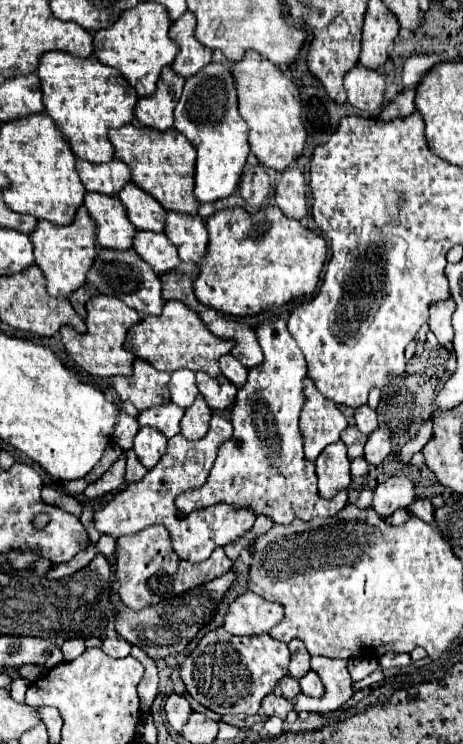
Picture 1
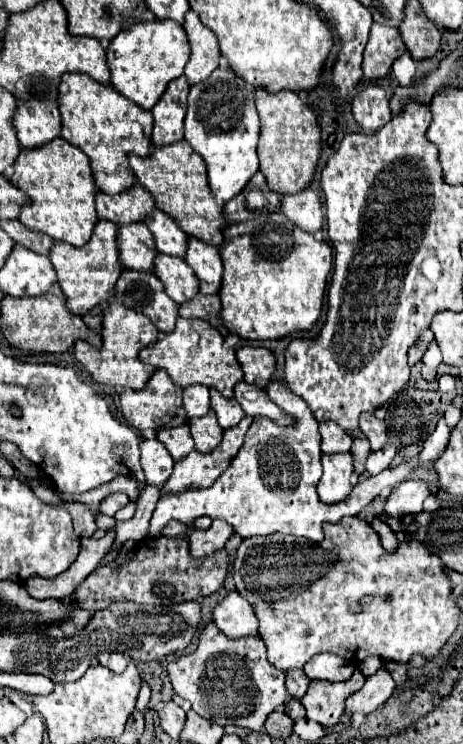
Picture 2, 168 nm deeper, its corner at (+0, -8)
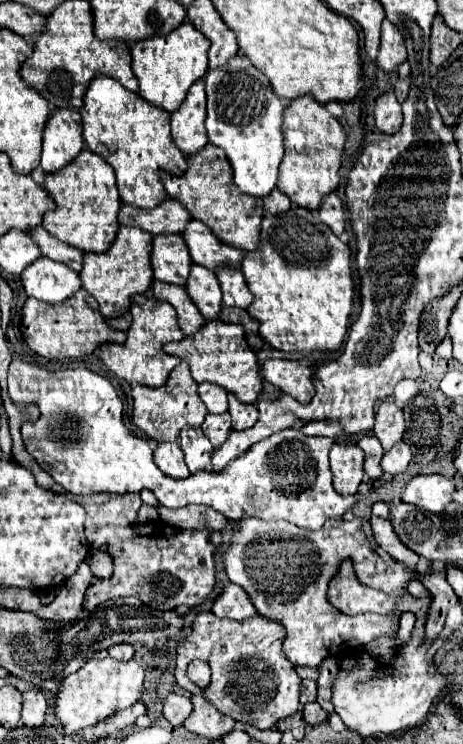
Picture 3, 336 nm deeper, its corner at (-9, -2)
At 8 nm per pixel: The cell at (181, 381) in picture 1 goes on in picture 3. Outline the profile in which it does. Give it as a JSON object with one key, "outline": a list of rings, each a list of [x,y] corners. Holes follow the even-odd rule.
{"outline":[[[201,383],[199,397],[205,403],[209,413],[223,413],[227,411],[227,391],[215,383]]]}

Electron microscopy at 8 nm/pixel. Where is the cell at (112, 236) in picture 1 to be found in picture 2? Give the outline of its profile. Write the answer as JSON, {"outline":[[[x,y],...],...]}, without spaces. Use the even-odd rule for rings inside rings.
{"outline":[[[144,223],[120,225],[118,249],[124,267],[154,273],[154,255],[158,255],[158,249],[150,229]]]}

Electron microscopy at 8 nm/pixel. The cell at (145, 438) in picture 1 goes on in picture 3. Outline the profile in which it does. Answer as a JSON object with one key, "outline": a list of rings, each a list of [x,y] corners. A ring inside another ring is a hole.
{"outline":[[[177,441],[159,443],[153,457],[155,457],[155,465],[169,477],[185,479],[185,477],[191,475],[185,461],[183,461],[183,451],[181,451]]]}

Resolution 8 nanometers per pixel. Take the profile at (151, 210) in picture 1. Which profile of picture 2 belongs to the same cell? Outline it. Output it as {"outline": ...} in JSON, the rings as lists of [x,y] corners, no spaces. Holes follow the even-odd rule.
{"outline":[[[154,211],[148,219],[146,225],[150,227],[150,231],[154,233],[154,241],[158,245],[160,253],[166,255],[174,255],[174,257],[184,257],[186,255],[186,231],[182,231],[174,219],[170,219],[170,215],[162,213],[162,211]]]}

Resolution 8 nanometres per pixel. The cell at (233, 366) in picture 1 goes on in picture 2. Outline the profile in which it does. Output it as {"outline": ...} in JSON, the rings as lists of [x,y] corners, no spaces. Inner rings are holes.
{"outline":[[[240,381],[234,387],[234,393],[236,393],[236,401],[242,405],[246,415],[270,417],[282,425],[290,423],[290,413],[282,411],[276,403],[270,403],[270,399],[266,399],[266,391],[262,391],[260,387],[254,387],[254,385]]]}

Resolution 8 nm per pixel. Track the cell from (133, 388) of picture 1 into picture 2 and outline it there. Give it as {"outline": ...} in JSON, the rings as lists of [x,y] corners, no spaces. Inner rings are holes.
{"outline":[[[158,369],[148,385],[140,391],[134,391],[134,389],[124,389],[120,393],[120,407],[122,407],[122,415],[124,419],[130,423],[130,427],[138,429],[138,431],[148,431],[148,429],[154,429],[154,431],[160,431],[160,429],[168,429],[168,427],[180,427],[180,425],[186,425],[188,423],[188,417],[184,413],[184,407],[182,407],[182,387],[174,385],[170,375],[166,375],[166,371]]]}

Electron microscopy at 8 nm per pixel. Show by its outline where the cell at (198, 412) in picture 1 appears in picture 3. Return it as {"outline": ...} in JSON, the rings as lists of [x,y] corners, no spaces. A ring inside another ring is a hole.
{"outline":[[[229,413],[207,415],[201,429],[207,435],[207,439],[211,441],[211,445],[219,447],[219,445],[223,445],[227,435],[231,433],[231,417],[229,417]]]}

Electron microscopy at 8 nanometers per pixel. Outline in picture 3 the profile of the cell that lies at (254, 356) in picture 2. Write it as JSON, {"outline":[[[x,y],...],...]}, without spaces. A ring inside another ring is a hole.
{"outline":[[[267,359],[261,365],[261,377],[265,383],[281,389],[297,401],[309,401],[315,395],[311,369],[303,359]]]}

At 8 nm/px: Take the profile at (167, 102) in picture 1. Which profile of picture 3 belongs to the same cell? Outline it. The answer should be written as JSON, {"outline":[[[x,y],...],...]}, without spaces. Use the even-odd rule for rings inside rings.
{"outline":[[[199,79],[187,91],[181,107],[171,113],[171,137],[173,143],[185,155],[197,153],[207,143],[205,121],[205,81]]]}

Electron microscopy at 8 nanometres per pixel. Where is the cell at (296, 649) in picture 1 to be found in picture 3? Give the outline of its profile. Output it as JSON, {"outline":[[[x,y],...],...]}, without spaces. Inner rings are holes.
{"outline":[[[303,681],[301,683],[301,703],[315,701],[317,695],[317,683],[315,681]]]}

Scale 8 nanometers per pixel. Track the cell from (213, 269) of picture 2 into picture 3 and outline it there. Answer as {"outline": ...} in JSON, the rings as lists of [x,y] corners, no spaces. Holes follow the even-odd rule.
{"outline":[[[221,265],[215,269],[215,275],[223,291],[223,305],[247,309],[247,305],[251,303],[251,293],[243,281],[241,271],[233,269],[231,265]]]}

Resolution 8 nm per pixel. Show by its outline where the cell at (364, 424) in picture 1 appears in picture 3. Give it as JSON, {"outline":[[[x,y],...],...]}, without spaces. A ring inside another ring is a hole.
{"outline":[[[381,403],[375,413],[373,433],[381,441],[385,451],[391,449],[397,441],[403,439],[403,433],[405,433],[403,411],[393,403]]]}

